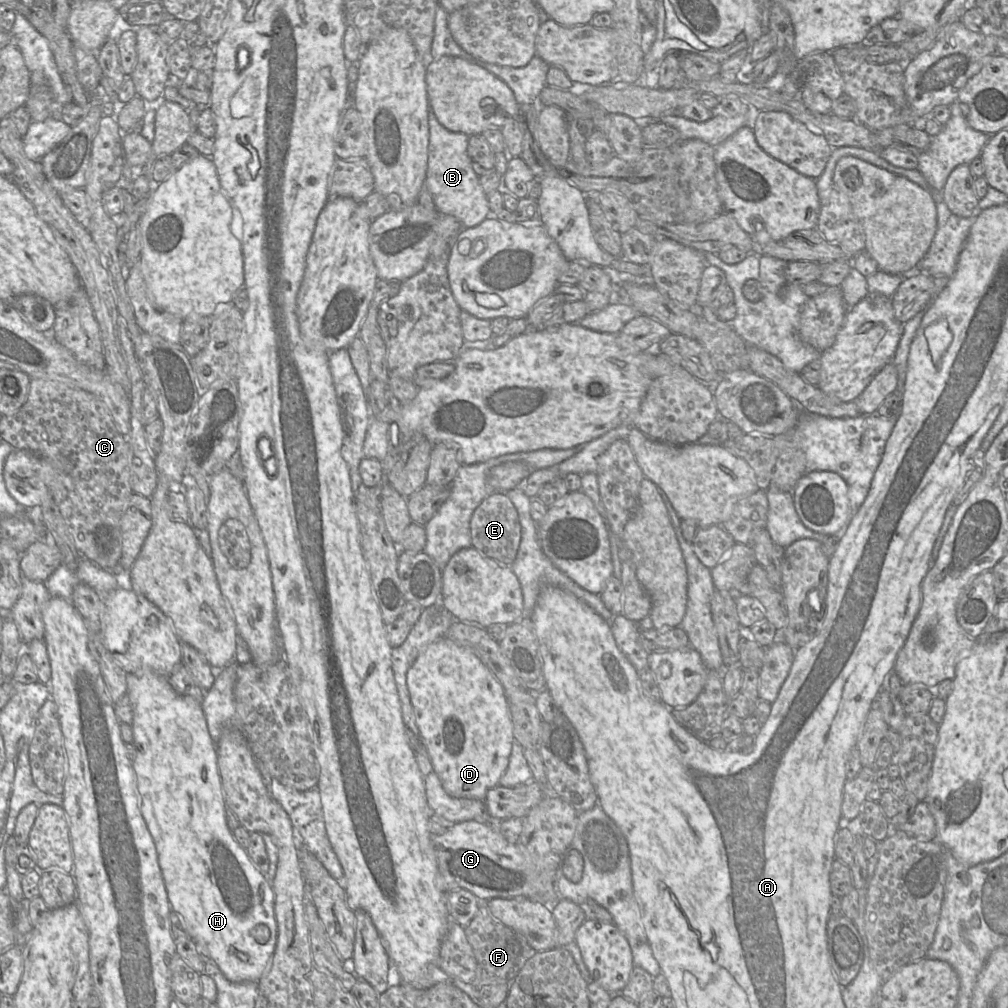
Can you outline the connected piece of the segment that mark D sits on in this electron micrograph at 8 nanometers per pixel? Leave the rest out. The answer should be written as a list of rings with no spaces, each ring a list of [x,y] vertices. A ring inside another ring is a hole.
[[[446,637],[423,650],[409,668],[406,682],[421,741],[443,789],[455,798],[484,801],[488,791],[499,785],[515,740],[505,689],[469,648]]]

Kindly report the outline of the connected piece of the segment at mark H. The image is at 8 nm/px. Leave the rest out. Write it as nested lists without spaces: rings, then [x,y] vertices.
[[[134,672],[126,674],[127,696],[130,699],[133,719],[133,744],[137,747],[132,766],[137,778],[137,789],[140,796],[140,810],[147,828],[153,838],[162,870],[168,900],[172,911],[179,914],[186,922],[191,937],[206,949],[211,960],[229,981],[257,982],[264,974],[275,950],[277,942],[277,923],[274,914],[274,892],[264,875],[253,865],[244,848],[233,837],[226,820],[226,804],[223,796],[221,777],[218,769],[216,743],[208,731],[201,702],[192,697],[178,694],[168,681],[168,677],[155,672]]]

